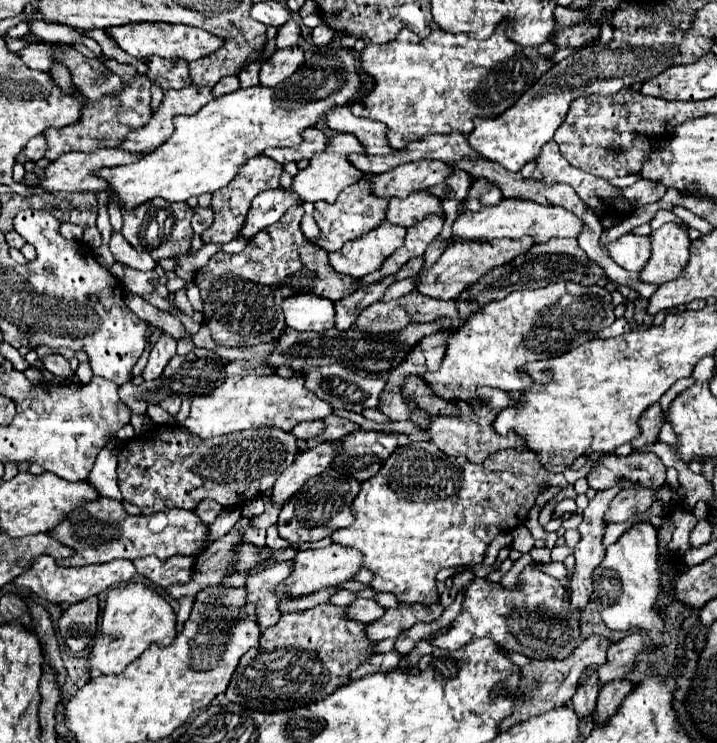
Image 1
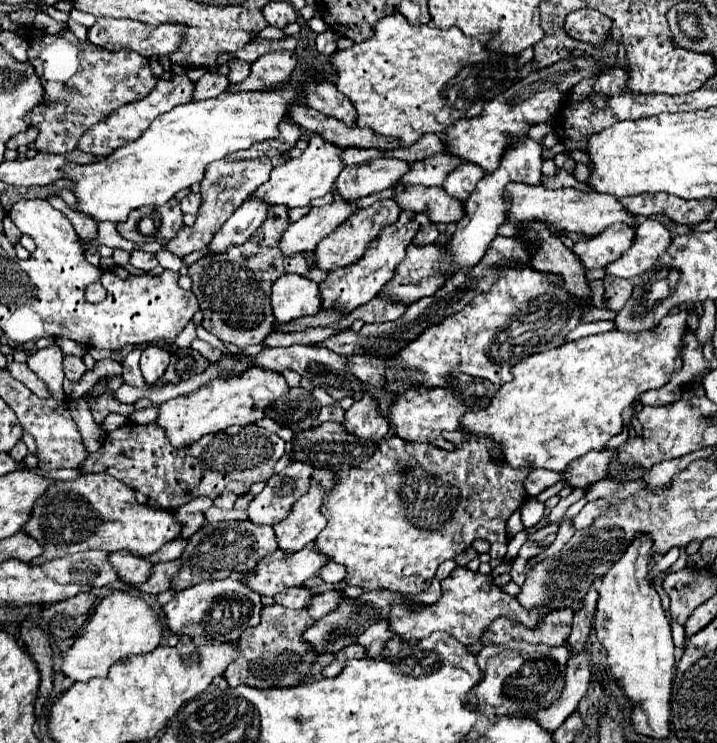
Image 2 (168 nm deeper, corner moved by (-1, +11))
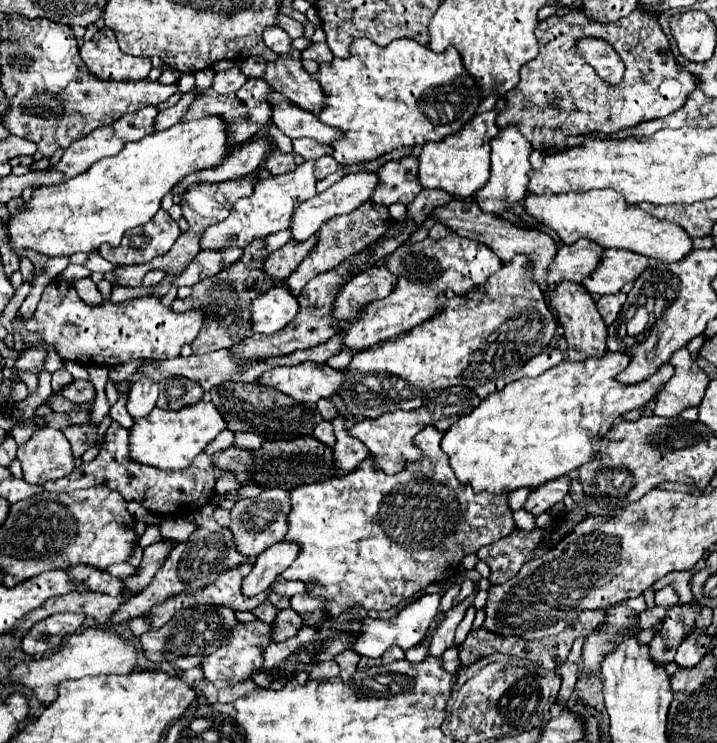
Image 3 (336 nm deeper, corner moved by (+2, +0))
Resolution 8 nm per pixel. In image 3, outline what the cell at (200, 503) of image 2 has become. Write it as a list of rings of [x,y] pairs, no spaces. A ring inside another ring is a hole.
[[[160,540],[156,544],[146,546],[138,572],[130,578],[124,578],[126,592],[140,592],[142,588],[146,588],[150,584],[150,580],[154,578],[154,574],[158,572],[158,568],[162,568],[162,564],[166,562],[172,546],[174,546],[172,540]]]

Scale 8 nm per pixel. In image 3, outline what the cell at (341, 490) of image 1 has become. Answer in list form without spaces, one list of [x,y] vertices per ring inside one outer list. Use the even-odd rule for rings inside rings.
[[[276,542],[266,552],[262,552],[254,564],[254,570],[248,574],[248,578],[242,584],[242,592],[246,596],[256,596],[270,588],[278,576],[296,560],[302,546],[298,542]]]

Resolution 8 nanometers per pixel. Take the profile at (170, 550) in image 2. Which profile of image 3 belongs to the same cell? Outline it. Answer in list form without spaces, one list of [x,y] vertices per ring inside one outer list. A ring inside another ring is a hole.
[[[122,562],[122,564],[112,564],[106,568],[106,572],[112,572],[114,576],[120,576],[120,578],[128,578],[132,574],[136,574],[136,568],[128,562]]]

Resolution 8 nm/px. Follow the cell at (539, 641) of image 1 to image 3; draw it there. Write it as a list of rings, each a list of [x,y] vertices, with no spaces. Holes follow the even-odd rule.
[[[424,594],[422,598],[418,598],[416,602],[404,606],[396,616],[388,618],[388,620],[364,620],[364,632],[360,632],[360,640],[356,640],[354,644],[354,650],[360,652],[362,656],[368,656],[368,658],[382,658],[382,654],[390,648],[390,646],[400,646],[402,650],[408,650],[412,646],[416,646],[424,634],[428,632],[432,620],[436,618],[438,610],[440,610],[440,594]]]

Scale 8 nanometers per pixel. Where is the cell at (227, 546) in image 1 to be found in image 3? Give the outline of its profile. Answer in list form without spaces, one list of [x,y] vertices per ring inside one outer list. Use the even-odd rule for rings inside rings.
[[[74,592],[72,596],[62,596],[60,600],[48,600],[48,604],[44,604],[44,608],[38,608],[36,612],[32,612],[32,616],[28,616],[28,620],[24,620],[24,624],[20,628],[14,628],[12,632],[20,632],[20,630],[28,630],[34,622],[48,618],[56,612],[84,612],[92,618],[96,618],[100,624],[104,624],[106,620],[110,620],[110,616],[128,600],[132,598],[132,594],[128,596],[106,596],[106,594],[96,594],[96,592],[84,592],[78,594]]]

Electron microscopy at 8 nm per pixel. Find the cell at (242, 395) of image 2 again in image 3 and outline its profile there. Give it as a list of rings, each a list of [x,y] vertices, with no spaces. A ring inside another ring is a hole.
[[[196,402],[180,410],[154,408],[148,416],[134,420],[130,430],[130,456],[136,462],[156,466],[160,470],[188,468],[192,460],[222,432],[228,424],[212,402]]]

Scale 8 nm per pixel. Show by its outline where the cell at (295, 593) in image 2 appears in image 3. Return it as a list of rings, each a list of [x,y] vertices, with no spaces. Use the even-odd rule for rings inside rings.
[[[268,602],[268,604],[260,604],[260,608],[254,608],[252,610],[254,614],[256,614],[256,618],[258,620],[264,620],[264,622],[274,622],[276,620],[276,614],[278,614],[278,608],[272,604],[272,602]]]

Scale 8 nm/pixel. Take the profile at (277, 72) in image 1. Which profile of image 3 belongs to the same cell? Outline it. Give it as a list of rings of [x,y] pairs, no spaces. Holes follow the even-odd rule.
[[[248,78],[244,88],[236,90],[232,94],[218,94],[212,88],[208,88],[204,92],[200,92],[200,96],[196,98],[196,104],[192,104],[192,108],[188,110],[188,116],[184,120],[202,118],[208,114],[222,114],[224,120],[228,120],[228,136],[232,136],[232,144],[240,146],[240,144],[248,142],[250,138],[254,138],[258,134],[258,130],[270,120],[272,104],[268,102],[266,96],[272,92],[274,92],[274,88],[266,80],[258,80],[258,78]]]

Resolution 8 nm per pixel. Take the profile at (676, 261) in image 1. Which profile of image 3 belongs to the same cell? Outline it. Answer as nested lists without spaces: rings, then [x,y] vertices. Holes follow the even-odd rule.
[[[604,250],[600,268],[582,282],[590,294],[618,294],[648,268],[648,258],[632,250]]]

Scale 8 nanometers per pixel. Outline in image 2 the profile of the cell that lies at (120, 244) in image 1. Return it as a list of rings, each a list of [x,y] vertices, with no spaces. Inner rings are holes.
[[[133,251],[133,253],[131,253],[131,265],[137,267],[137,269],[143,269],[143,271],[149,271],[149,269],[155,269],[159,263],[157,263],[157,259],[153,257],[153,253]]]

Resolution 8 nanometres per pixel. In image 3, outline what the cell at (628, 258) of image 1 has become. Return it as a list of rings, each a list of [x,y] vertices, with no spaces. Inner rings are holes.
[[[588,238],[578,240],[572,246],[562,246],[548,272],[548,284],[550,288],[554,288],[560,280],[582,282],[600,266],[600,262],[602,262],[602,248],[600,244],[594,244]]]

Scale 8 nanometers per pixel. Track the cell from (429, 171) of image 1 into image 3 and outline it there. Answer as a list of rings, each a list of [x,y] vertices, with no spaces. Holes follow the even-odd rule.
[[[360,170],[360,172],[352,172],[352,174],[346,174],[340,182],[332,184],[328,190],[324,190],[322,194],[316,194],[312,200],[308,200],[306,204],[300,204],[300,208],[296,208],[296,212],[292,214],[292,238],[296,242],[302,242],[306,238],[310,238],[314,232],[318,232],[318,228],[334,218],[334,216],[340,216],[340,214],[350,214],[354,212],[358,206],[362,206],[370,196],[372,192],[376,190],[376,184],[380,182],[378,174],[376,172],[366,172],[366,170]]]

